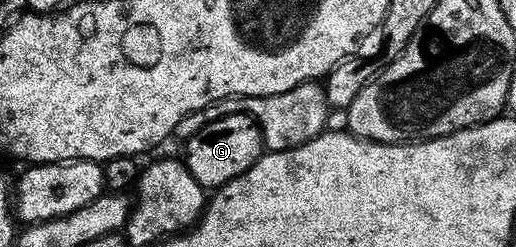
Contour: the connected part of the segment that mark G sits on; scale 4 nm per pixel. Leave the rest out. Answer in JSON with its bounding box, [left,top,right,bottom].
[185,112,265,192]

